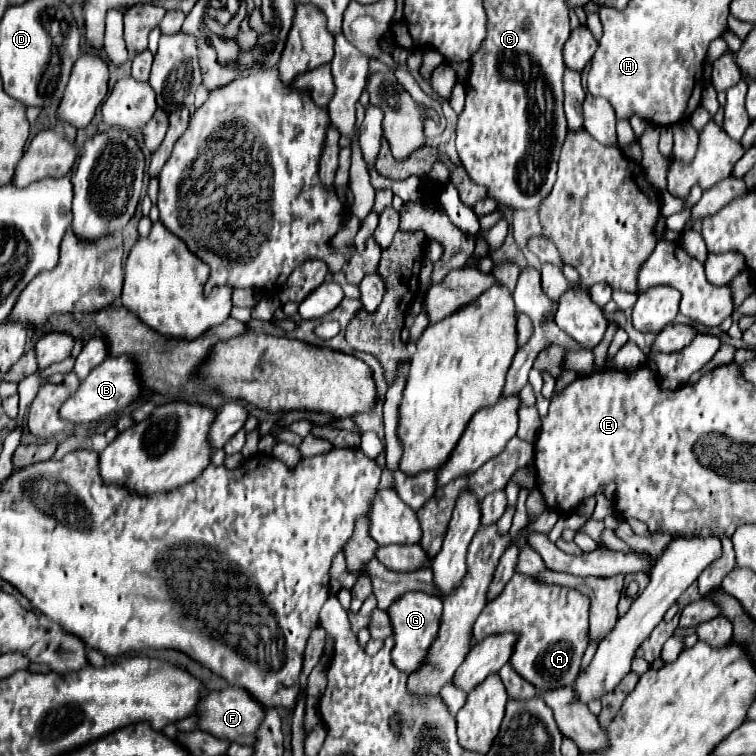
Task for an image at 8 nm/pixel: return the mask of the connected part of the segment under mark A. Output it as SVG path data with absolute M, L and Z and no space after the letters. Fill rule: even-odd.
M516 573L504 585L504 591L496 599L490 599L482 609L473 627L473 639L479 641L479 639L484 639L488 635L508 633L508 631L516 633L518 641L516 641L512 657L510 657L512 669L520 677L530 681L536 689L552 691L552 689L572 685L576 681L578 673L580 673L580 661L582 661L584 651L590 643L590 639L588 639L588 619L590 619L588 611L590 611L588 595L584 595L576 589L570 589L570 587L542 583L538 577L532 577L532 575Z

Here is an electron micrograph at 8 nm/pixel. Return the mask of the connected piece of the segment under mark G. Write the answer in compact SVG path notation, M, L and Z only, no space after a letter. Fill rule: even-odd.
M408 591L402 597L398 597L388 609L386 609L392 625L392 637L394 637L394 647L392 647L392 663L404 671L410 673L414 671L420 663L424 663L426 651L432 645L432 639L436 637L438 625L440 625L440 615L442 615L442 599L436 595L428 595L422 591Z

